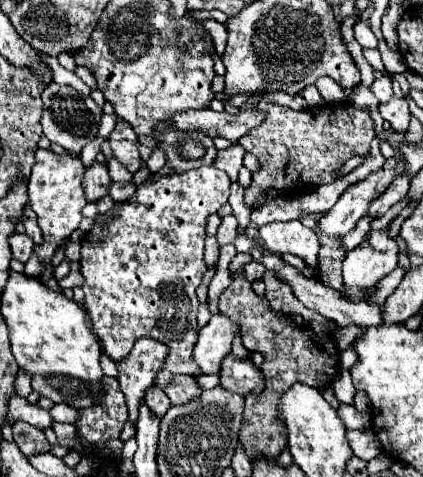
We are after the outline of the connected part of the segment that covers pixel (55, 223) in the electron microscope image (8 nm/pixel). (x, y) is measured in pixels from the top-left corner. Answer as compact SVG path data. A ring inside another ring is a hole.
M37 150L35 154L35 166L29 176L29 206L33 212L37 212L37 224L43 232L43 244L35 246L33 256L25 264L27 274L41 274L47 264L51 264L51 258L55 250L63 244L65 238L71 236L73 230L79 228L81 222L81 210L87 204L83 196L83 172L85 166L79 156L73 154L55 154L53 150Z

